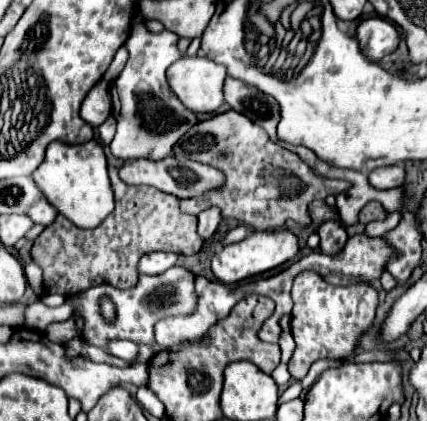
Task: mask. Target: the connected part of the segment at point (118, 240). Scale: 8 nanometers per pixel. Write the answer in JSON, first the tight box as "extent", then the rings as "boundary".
{"extent":[31,165,203,297],"boundary":[[[113,165],[108,166],[108,174],[111,177],[111,185],[115,198],[113,213],[95,229],[79,229],[71,225],[63,215],[57,215],[55,223],[51,227],[45,227],[43,233],[33,241],[31,257],[39,263],[43,269],[43,285],[47,293],[61,293],[65,297],[77,295],[95,283],[111,283],[113,287],[131,287],[135,285],[135,277],[139,275],[135,271],[137,259],[145,253],[153,251],[173,251],[177,255],[193,255],[201,249],[203,237],[197,233],[197,217],[187,215],[179,211],[179,199],[175,195],[163,193],[153,187],[129,187],[121,181],[118,169]]]}

